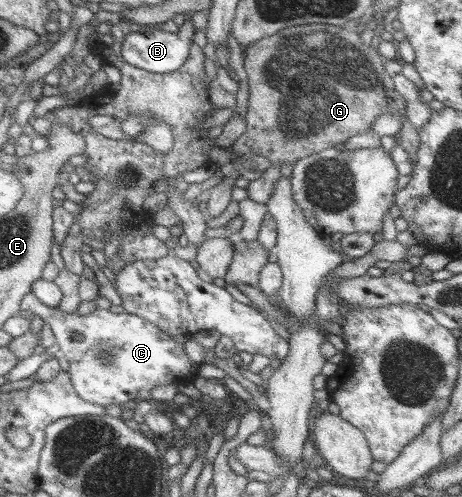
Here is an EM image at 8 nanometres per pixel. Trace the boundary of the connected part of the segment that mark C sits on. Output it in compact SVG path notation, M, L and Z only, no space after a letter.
M31 291L21 300L22 314L32 315L36 313L49 325L50 333L55 337L59 346L59 355L69 361L69 374L72 389L77 396L89 403L107 407L107 405L119 405L121 407L132 406L140 399L139 391L150 391L165 385L185 385L192 387L198 375L199 365L193 362L185 353L184 338L175 339L171 334L160 330L154 323L145 321L142 317L125 312L111 312L97 308L87 315L79 315L75 312L66 313L59 307L47 307L43 305Z

